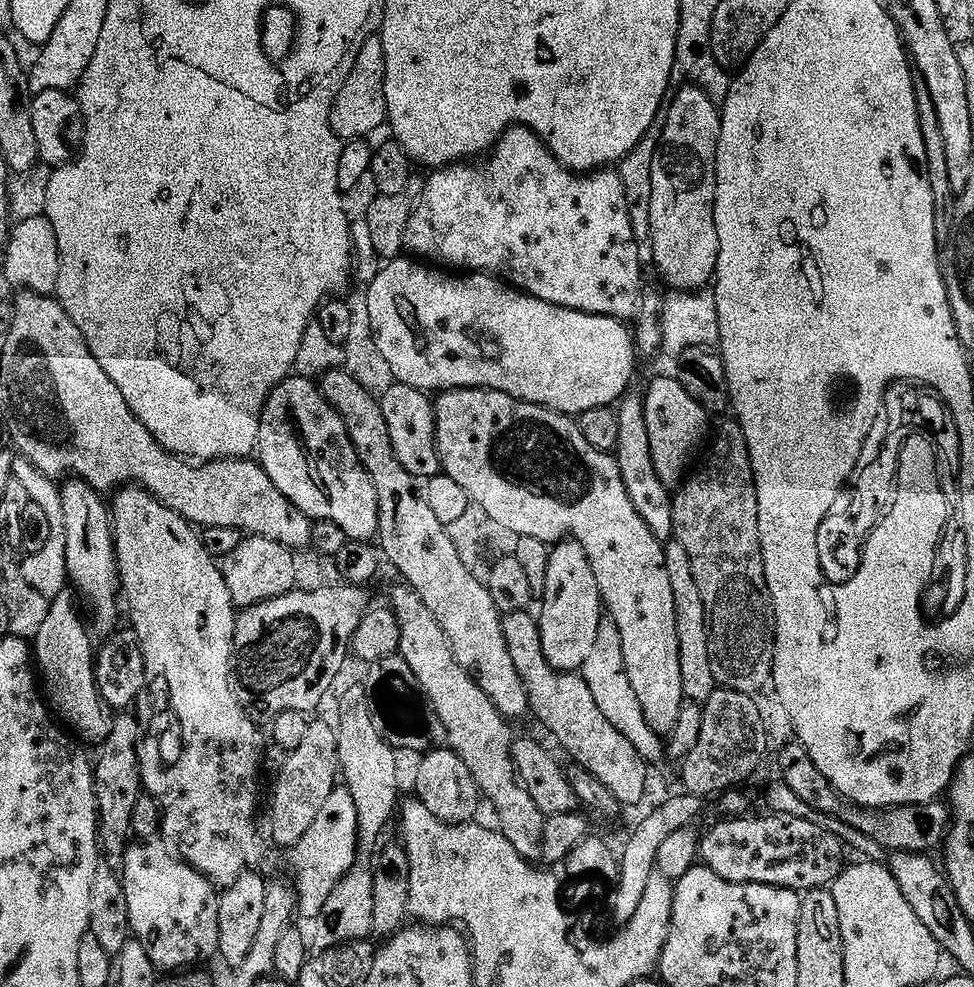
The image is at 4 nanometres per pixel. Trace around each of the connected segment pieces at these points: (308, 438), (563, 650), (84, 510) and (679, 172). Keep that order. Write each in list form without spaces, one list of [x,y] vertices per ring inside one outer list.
[[[293,374],[270,394],[260,419],[258,463],[270,482],[274,482],[285,498],[298,506],[298,510],[302,510],[302,514],[306,514],[309,520],[325,520],[338,526],[352,542],[372,542],[377,539],[380,515],[374,482],[360,464],[342,418],[328,405],[324,393],[309,377]]]
[[[569,538],[551,549],[545,596],[539,601],[538,608],[540,641],[549,666],[558,672],[569,674],[583,669],[586,658],[590,658],[590,650],[594,650],[594,638],[598,638],[602,601],[598,578],[594,578],[594,570],[586,558],[586,552],[575,540]]]
[[[73,479],[60,488],[66,530],[66,566],[71,587],[92,611],[90,624],[97,633],[117,631],[116,619],[122,616],[120,571],[116,565],[116,541],[112,538],[112,517],[105,497],[92,491],[83,480]]]
[[[684,86],[684,89],[671,97],[664,116],[664,129],[660,145],[654,154],[654,166],[652,167],[652,193],[650,194],[650,245],[652,244],[652,260],[660,271],[660,276],[672,287],[672,290],[679,292],[698,292],[707,289],[713,283],[718,266],[718,230],[714,222],[714,202],[716,201],[716,155],[720,145],[720,114],[721,109],[701,88],[695,86]]]

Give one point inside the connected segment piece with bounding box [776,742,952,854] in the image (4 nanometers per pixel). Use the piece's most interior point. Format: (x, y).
(921, 829)

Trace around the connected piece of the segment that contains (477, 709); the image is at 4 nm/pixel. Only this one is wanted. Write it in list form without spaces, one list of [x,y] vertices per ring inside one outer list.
[[[399,586],[392,592],[391,611],[396,617],[396,626],[400,634],[400,648],[398,654],[410,666],[414,674],[417,685],[424,697],[428,699],[432,709],[438,714],[438,718],[444,727],[447,747],[466,762],[470,774],[476,780],[476,785],[481,790],[483,799],[492,803],[492,808],[496,811],[496,820],[499,832],[514,846],[521,859],[532,862],[535,856],[539,857],[544,843],[544,822],[545,815],[534,806],[533,799],[525,790],[523,784],[516,778],[516,770],[512,766],[512,746],[514,735],[508,727],[509,721],[498,711],[486,698],[486,694],[480,689],[472,677],[462,670],[462,666],[456,664],[456,659],[452,657],[452,651],[448,649],[448,642],[444,639],[444,631],[438,626],[434,614],[426,610],[426,606],[418,599],[415,592],[407,586]]]

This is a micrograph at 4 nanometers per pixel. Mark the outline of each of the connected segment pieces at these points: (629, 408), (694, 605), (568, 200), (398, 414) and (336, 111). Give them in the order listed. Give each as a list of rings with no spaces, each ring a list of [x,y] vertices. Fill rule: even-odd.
[[[628,394],[619,401],[616,417],[618,418],[618,438],[616,439],[616,465],[626,486],[626,494],[634,504],[634,510],[649,527],[653,535],[661,542],[673,539],[672,534],[672,496],[666,486],[662,486],[662,478],[658,478],[658,470],[654,470],[654,458],[650,454],[650,430],[646,430],[646,414],[644,413],[643,395]]]
[[[669,543],[664,549],[666,570],[670,574],[670,590],[674,590],[674,610],[678,626],[678,650],[685,697],[692,702],[703,702],[710,698],[718,685],[712,673],[712,659],[708,653],[708,619],[702,606],[702,596],[698,594],[698,584],[690,570],[690,560],[682,546]]]
[[[523,126],[509,128],[497,140],[488,158],[485,168],[471,168],[471,163],[462,162],[429,175],[432,177],[425,182],[424,193],[415,201],[406,226],[405,249],[432,266],[443,266],[464,274],[494,276],[518,292],[559,308],[631,321],[641,311],[641,245],[626,210],[619,171],[573,174],[556,161],[531,129]]]
[[[395,382],[389,385],[384,393],[379,393],[378,399],[398,462],[402,462],[404,469],[417,478],[441,475],[440,456],[436,452],[436,409],[433,401],[416,388]]]
[[[379,38],[370,39],[356,53],[354,70],[350,70],[346,82],[332,103],[332,132],[342,142],[363,141],[371,132],[385,127],[388,118],[385,78],[384,47]]]

